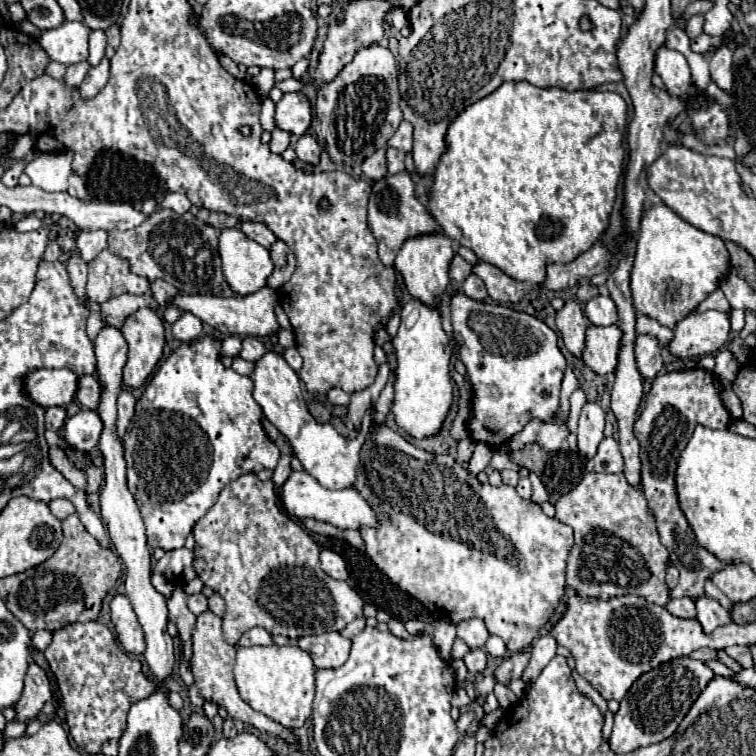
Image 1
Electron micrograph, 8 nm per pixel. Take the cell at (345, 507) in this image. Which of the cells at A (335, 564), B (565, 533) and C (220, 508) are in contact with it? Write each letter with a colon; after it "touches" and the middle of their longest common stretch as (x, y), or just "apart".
A: apart
B: touches (371, 507)
C: touches (285, 509)

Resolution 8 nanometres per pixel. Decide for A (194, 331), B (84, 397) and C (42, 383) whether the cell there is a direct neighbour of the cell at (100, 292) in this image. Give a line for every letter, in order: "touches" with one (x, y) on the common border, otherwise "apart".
A: apart
B: apart
C: apart

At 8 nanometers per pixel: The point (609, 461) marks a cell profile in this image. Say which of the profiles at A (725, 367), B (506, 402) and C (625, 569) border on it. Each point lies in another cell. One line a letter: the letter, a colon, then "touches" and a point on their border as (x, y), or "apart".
A: apart
B: apart
C: touches (604, 472)

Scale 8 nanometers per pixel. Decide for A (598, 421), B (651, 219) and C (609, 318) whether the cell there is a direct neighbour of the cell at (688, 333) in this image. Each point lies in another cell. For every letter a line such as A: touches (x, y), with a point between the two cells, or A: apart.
A: apart
B: touches (682, 319)
C: apart

